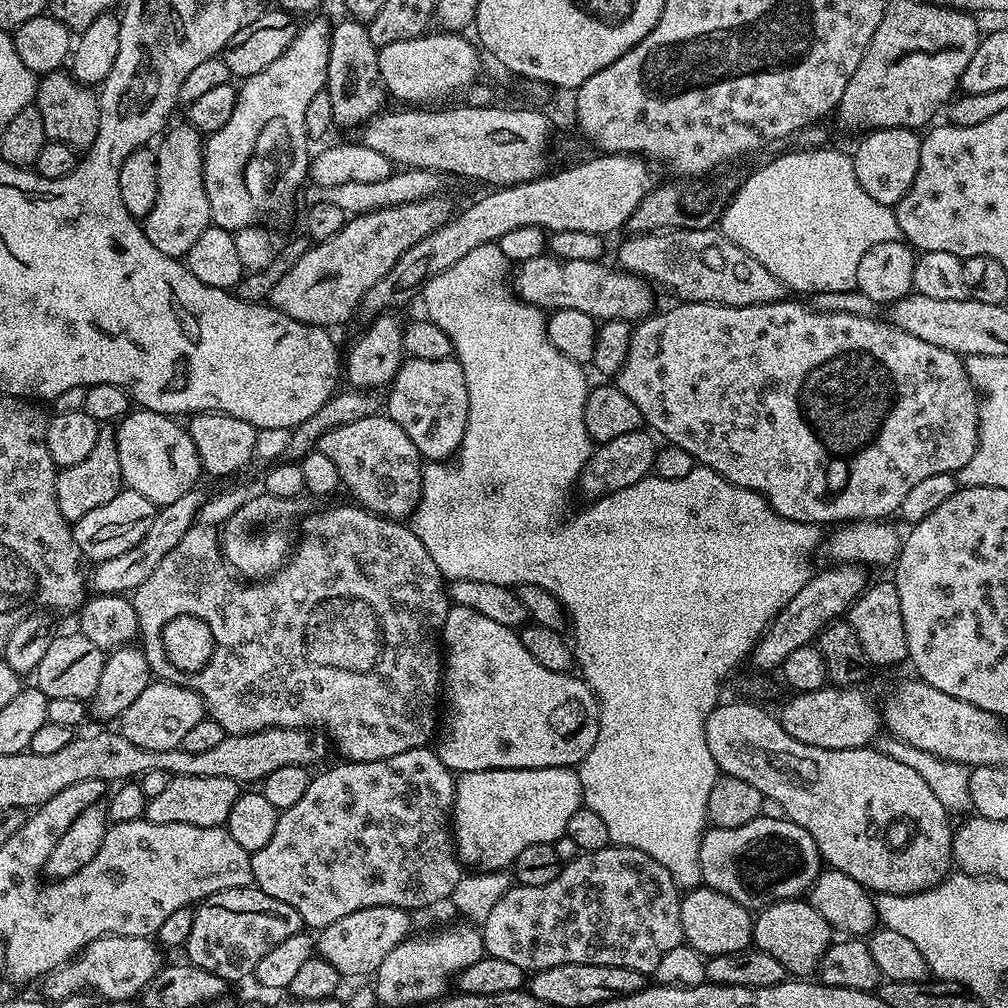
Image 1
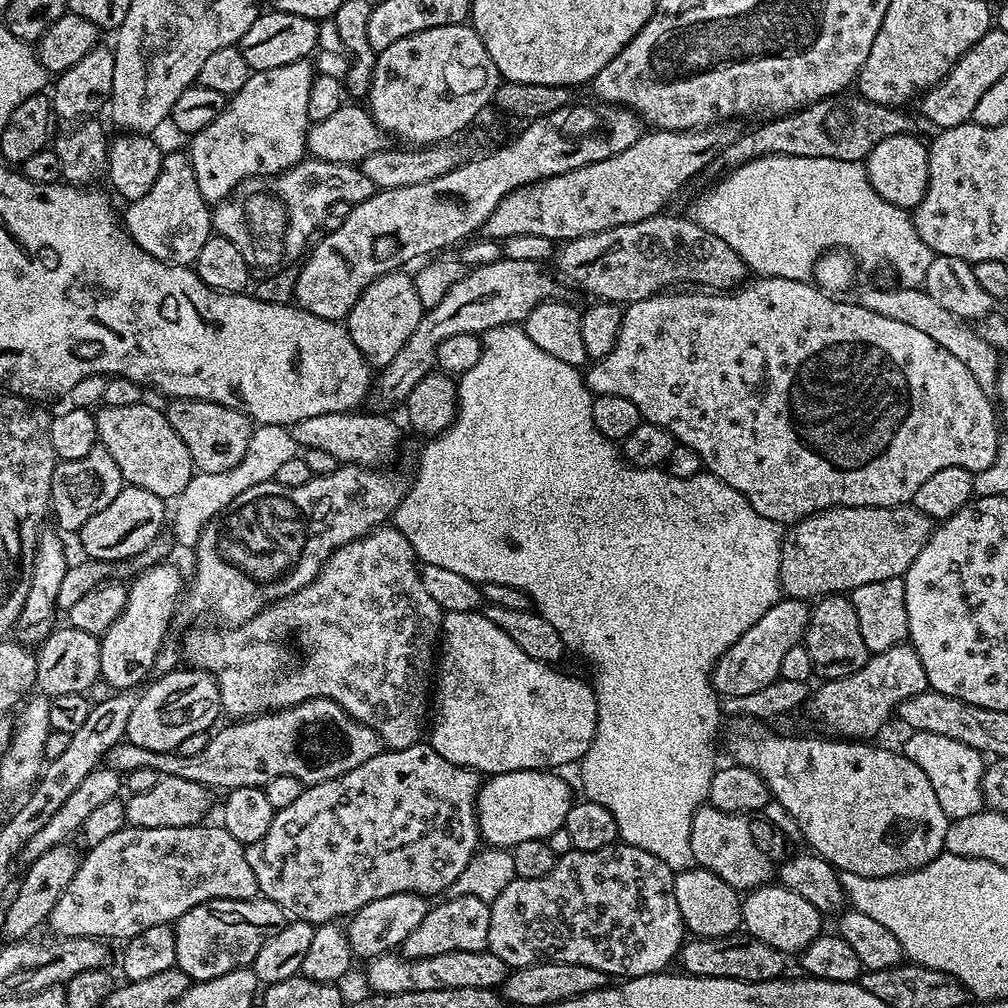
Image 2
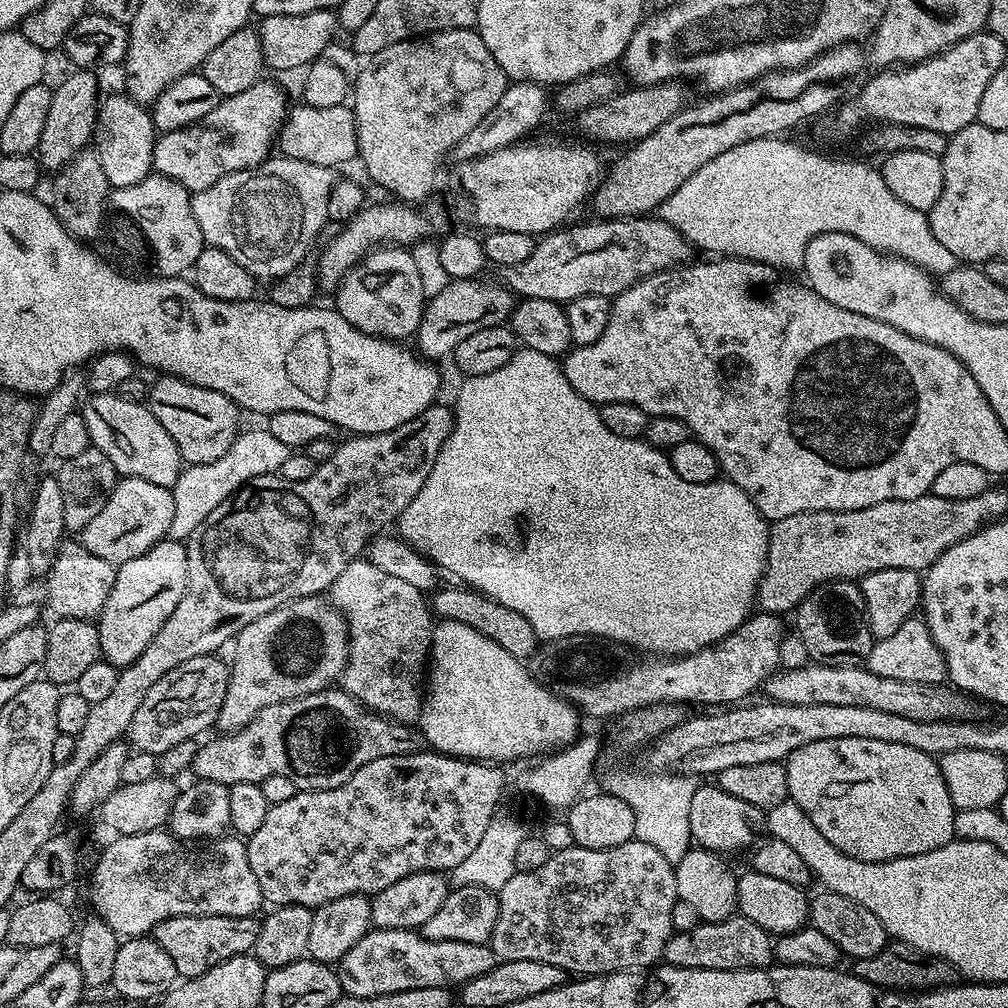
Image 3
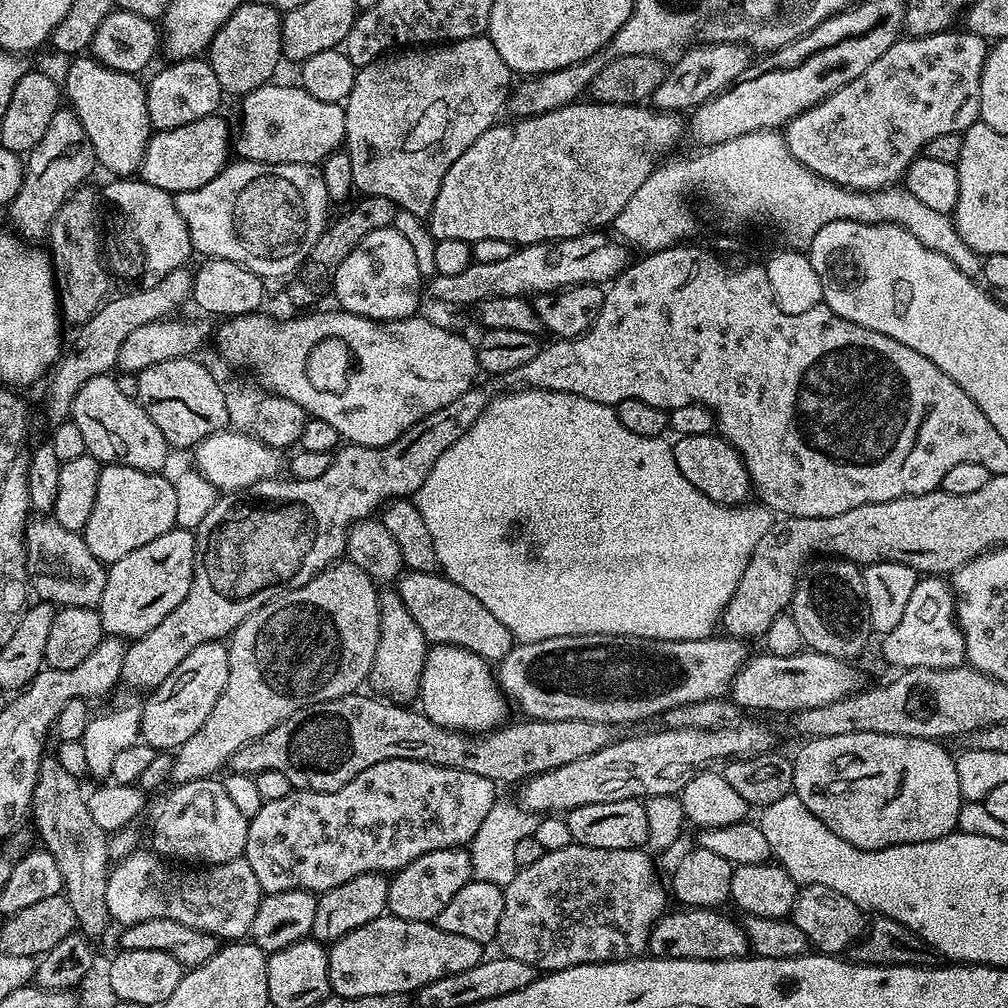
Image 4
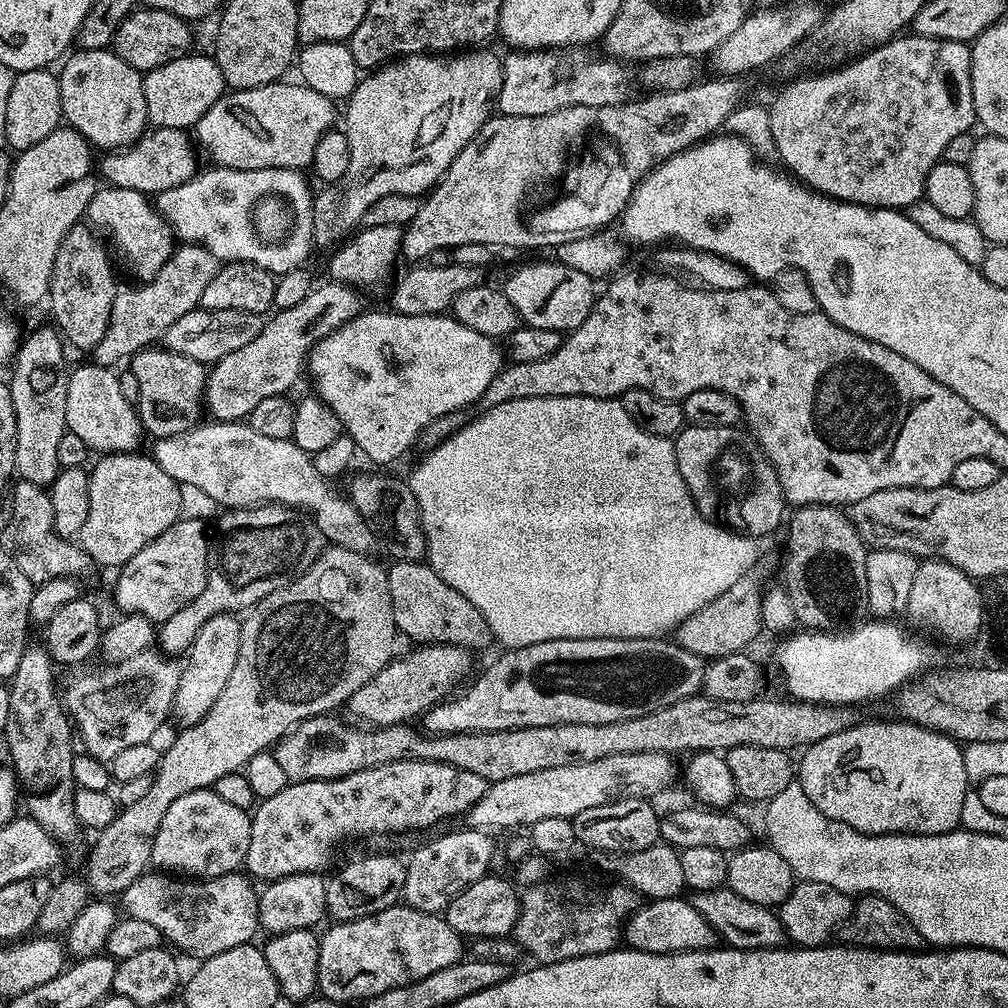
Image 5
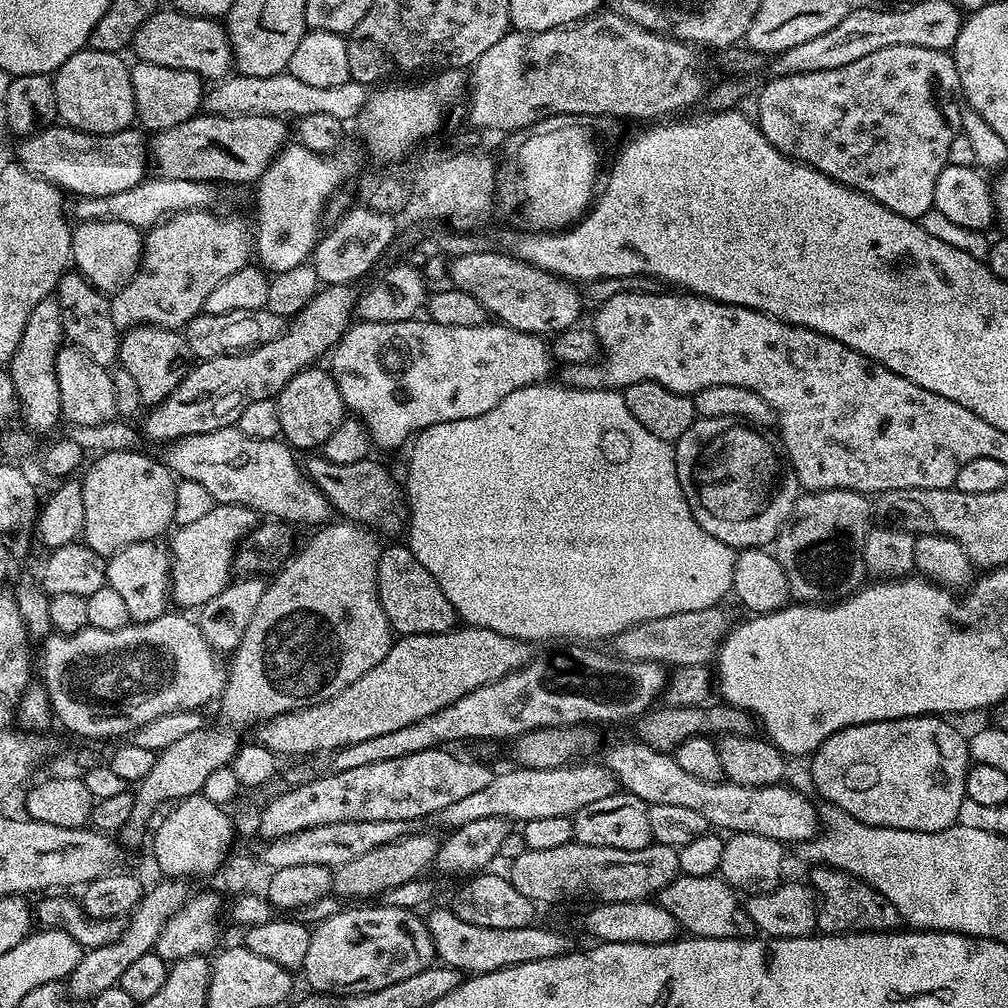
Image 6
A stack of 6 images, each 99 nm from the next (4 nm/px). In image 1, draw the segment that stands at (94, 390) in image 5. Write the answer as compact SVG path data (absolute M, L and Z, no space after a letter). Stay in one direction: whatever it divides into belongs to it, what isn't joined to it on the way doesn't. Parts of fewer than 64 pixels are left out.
M148 408L129 411L115 425L118 463L122 465L122 478L127 491L142 494L154 505L163 506L200 483L202 469L198 450L194 450L194 438L190 438L187 427L171 416L163 416Z

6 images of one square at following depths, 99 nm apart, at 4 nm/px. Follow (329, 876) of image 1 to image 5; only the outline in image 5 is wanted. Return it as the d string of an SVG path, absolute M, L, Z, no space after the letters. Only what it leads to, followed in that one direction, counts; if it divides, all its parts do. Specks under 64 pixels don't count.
M399 760L389 764L376 764L337 780L290 782L286 790L274 794L274 798L259 801L251 813L250 846L244 860L247 875L257 881L260 879L260 882L267 882L286 878L290 874L323 873L324 868L333 867L332 855L343 840L352 840L355 836L376 836L379 832L405 834L404 832L412 832L415 828L432 828L439 820L448 820L451 816L463 817L470 806L482 798L488 786L489 781L478 778L478 774L470 774L470 770L458 770L454 766L429 760Z

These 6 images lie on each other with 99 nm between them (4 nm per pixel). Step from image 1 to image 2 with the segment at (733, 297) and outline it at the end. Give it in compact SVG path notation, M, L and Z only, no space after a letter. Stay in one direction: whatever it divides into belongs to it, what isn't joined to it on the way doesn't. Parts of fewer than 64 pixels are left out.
M668 215L651 216L642 222L630 222L630 226L618 226L614 230L602 230L598 234L563 241L554 256L554 265L556 264L557 268L555 271L565 281L568 279L574 287L589 292L592 298L611 300L621 306L645 300L658 292L672 290L677 286L731 290L749 279L749 265L738 253L730 250L730 246L726 246L726 242L722 242L718 234L710 234L710 230L706 230L687 215Z

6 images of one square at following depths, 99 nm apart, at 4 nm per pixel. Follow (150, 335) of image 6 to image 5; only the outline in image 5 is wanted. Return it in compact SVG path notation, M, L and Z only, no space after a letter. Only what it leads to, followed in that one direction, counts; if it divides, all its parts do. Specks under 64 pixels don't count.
M164 346L140 349L131 357L130 370L138 378L138 402L134 405L140 413L140 426L152 438L182 434L198 424L204 387L208 372L205 365L194 358L186 358Z

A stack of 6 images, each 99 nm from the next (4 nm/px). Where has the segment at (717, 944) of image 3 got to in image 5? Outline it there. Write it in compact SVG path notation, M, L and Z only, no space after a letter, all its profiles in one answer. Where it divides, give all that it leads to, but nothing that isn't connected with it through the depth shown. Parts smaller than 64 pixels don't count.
M680 896L641 903L628 917L622 929L622 940L635 952L646 954L701 952L707 948L715 948L718 944L716 931L708 925L706 918L702 918L702 914L698 914L689 901Z

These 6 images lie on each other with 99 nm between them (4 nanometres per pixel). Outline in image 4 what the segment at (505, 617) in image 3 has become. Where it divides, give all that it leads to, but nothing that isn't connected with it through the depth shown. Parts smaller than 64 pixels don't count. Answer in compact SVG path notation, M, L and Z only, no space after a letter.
M408 570L398 580L398 591L406 610L410 610L410 618L418 622L429 645L462 646L489 662L499 662L510 654L514 641L510 630L506 630L506 622L498 622L498 618L494 618L494 614L490 614L474 594L470 594L470 590L462 590L462 586L447 576Z

